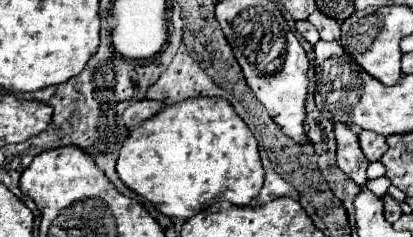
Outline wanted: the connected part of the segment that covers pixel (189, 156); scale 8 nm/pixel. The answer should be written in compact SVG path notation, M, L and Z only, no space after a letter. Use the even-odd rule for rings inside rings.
M222 98L184 100L162 108L160 114L152 116L152 120L136 126L124 140L116 172L132 192L152 202L158 212L166 214L168 218L184 220L222 200L234 206L248 206L264 184L264 168L260 162L256 138L244 124L244 120L234 112L230 102Z

